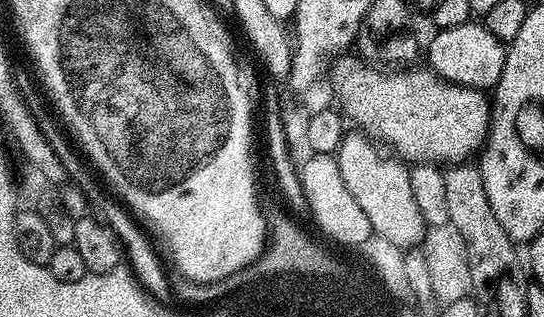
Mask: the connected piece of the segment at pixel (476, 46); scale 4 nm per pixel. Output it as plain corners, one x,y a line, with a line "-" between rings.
469,20
466,24
458,24
458,28
436,30
433,35
428,42
427,69
459,86
485,92
496,87
506,64
506,46
494,36
494,32
484,27
483,21

